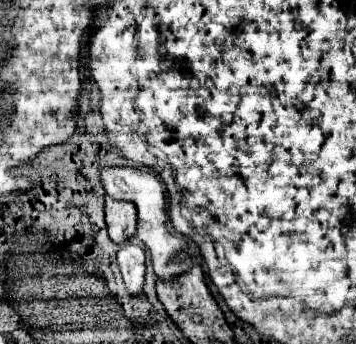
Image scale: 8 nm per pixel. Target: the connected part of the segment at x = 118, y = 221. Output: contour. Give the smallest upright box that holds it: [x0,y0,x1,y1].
[105,195,137,243]

